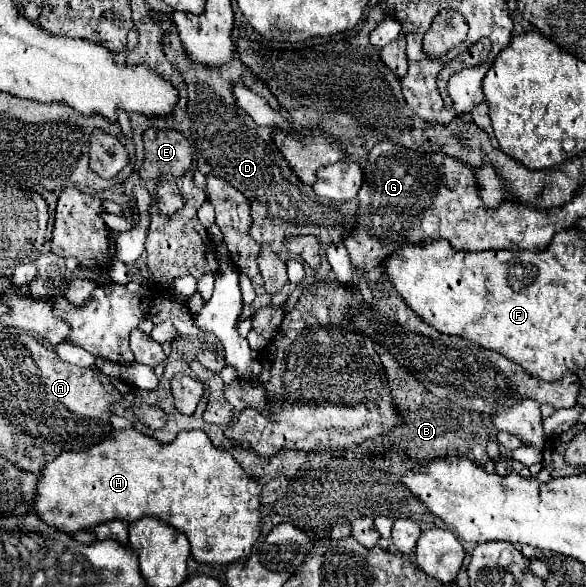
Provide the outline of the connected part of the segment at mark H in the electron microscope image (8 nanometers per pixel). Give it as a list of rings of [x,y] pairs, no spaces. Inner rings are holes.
[[[123,428],[113,430],[111,436],[83,452],[65,450],[55,460],[47,462],[39,474],[33,512],[45,524],[69,536],[111,520],[125,520],[133,524],[143,516],[153,516],[189,538],[191,554],[197,562],[219,566],[245,558],[259,538],[259,494],[259,484],[241,470],[229,452],[217,450],[203,430],[183,430],[173,442],[161,444],[133,428]]]

